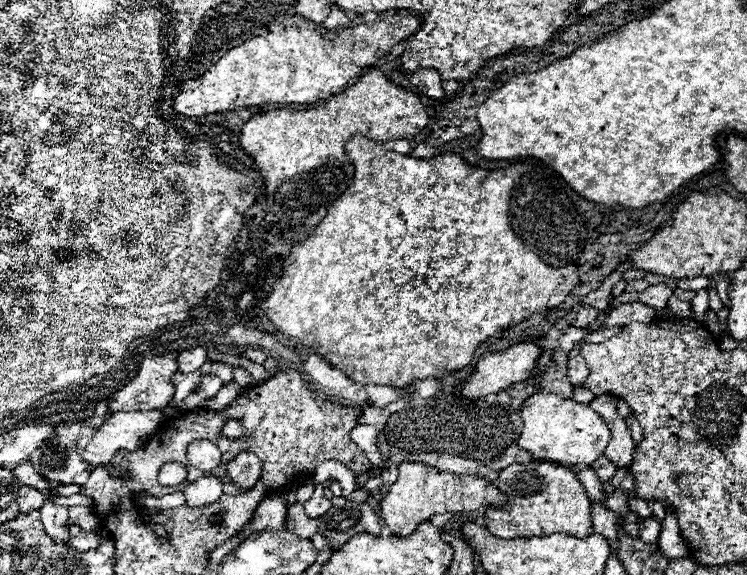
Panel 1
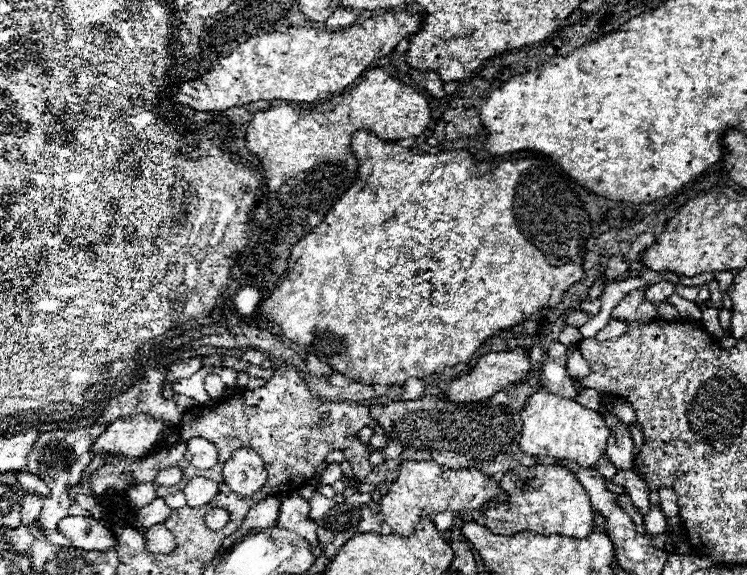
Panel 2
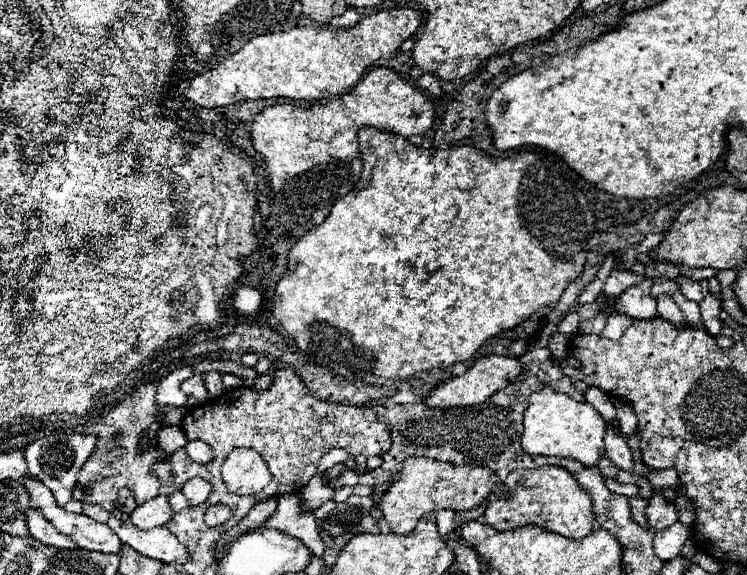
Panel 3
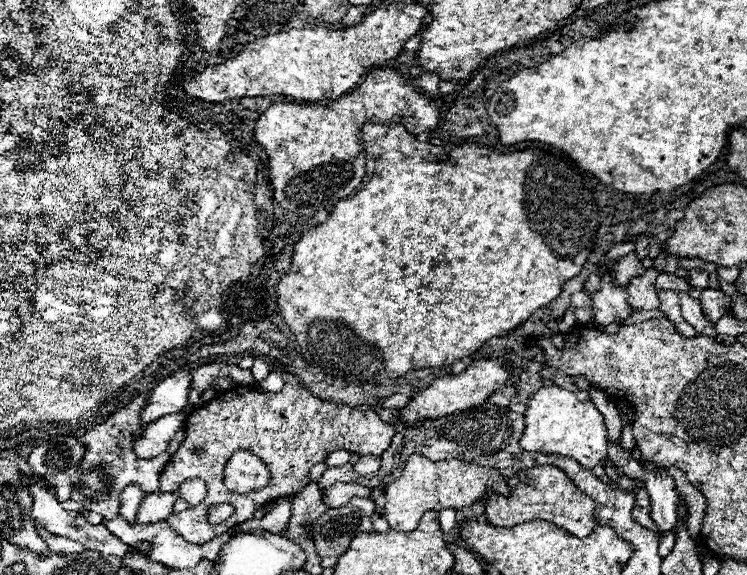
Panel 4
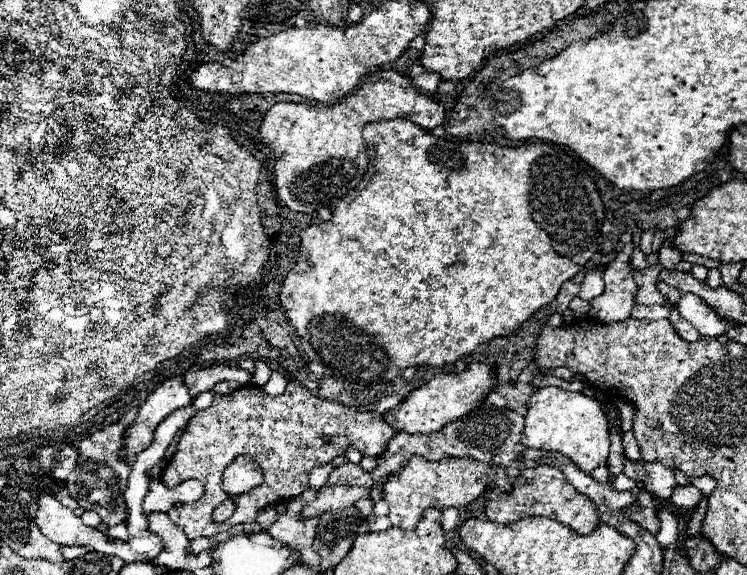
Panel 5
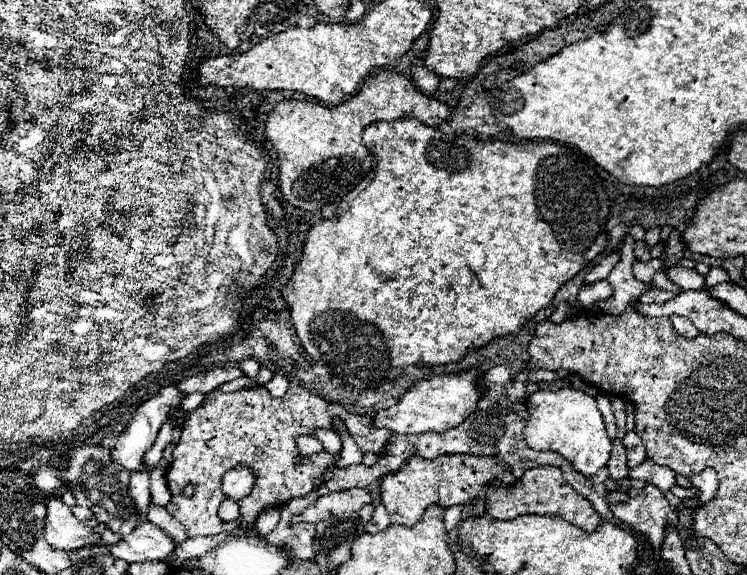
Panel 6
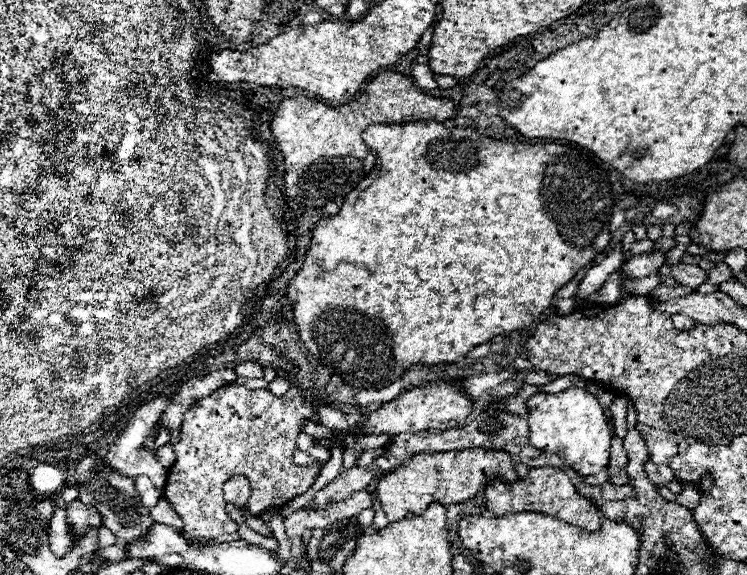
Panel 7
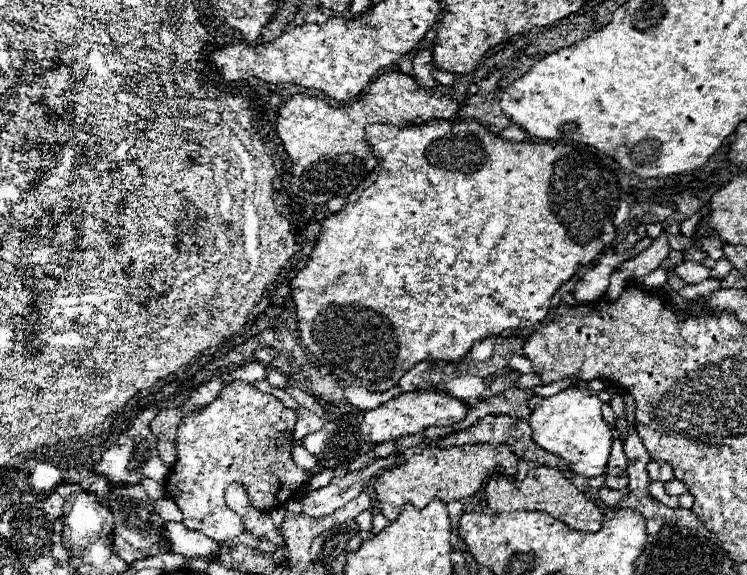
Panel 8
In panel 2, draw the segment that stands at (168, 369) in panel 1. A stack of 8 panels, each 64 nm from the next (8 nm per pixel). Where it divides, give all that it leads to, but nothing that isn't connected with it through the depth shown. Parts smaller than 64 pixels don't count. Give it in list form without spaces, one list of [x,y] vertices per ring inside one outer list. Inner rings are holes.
[[[164,366],[148,368],[130,390],[106,402],[104,414],[98,418],[98,424],[110,424],[120,416],[136,412],[148,412],[150,416],[156,416],[166,424],[176,424],[182,418],[184,408],[176,406],[174,400],[166,400],[162,396],[162,384],[166,380],[166,374],[168,370]]]

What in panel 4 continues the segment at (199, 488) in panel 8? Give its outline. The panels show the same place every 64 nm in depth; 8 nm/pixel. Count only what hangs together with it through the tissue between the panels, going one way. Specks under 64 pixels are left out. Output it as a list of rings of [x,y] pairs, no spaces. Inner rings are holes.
[[[284,372],[282,378],[284,378],[284,386],[282,386],[280,392],[263,392],[256,387],[236,386],[232,390],[226,390],[226,392],[218,394],[208,404],[196,408],[194,412],[190,412],[186,416],[184,426],[182,426],[186,438],[184,438],[182,446],[178,448],[178,452],[170,458],[170,462],[160,472],[160,492],[176,492],[180,488],[180,484],[190,480],[190,478],[202,478],[208,484],[208,494],[206,494],[202,504],[190,506],[188,510],[172,514],[168,518],[170,528],[176,534],[180,534],[186,542],[190,542],[190,544],[206,544],[214,536],[218,536],[218,534],[222,534],[222,532],[226,532],[226,530],[230,530],[230,528],[234,528],[234,526],[238,526],[238,524],[242,524],[246,520],[252,520],[252,514],[262,504],[272,502],[276,498],[298,494],[310,482],[310,478],[308,478],[310,468],[314,464],[322,462],[332,450],[348,450],[348,452],[354,452],[358,456],[368,456],[368,454],[382,456],[382,452],[388,450],[388,444],[390,444],[390,440],[394,436],[394,428],[390,424],[386,424],[386,422],[380,422],[378,414],[374,410],[358,410],[358,408],[350,408],[350,406],[344,406],[344,404],[320,400],[320,398],[312,396],[304,388],[304,384],[296,376],[292,376],[290,372]],[[236,450],[252,450],[270,468],[270,474],[272,474],[270,476],[270,484],[264,490],[252,492],[252,494],[226,492],[226,486],[222,484],[222,470],[224,470],[228,458],[232,456],[232,452],[236,452]],[[222,502],[232,504],[236,508],[234,514],[226,522],[222,522],[218,526],[208,524],[208,520],[206,520],[208,508],[216,506],[216,504],[222,504]]]

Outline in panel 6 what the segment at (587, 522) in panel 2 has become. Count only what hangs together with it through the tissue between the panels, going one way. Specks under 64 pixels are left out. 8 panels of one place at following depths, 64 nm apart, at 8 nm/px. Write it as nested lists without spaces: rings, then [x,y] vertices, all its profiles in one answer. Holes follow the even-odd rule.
[[[556,466],[530,468],[524,472],[524,476],[520,480],[516,480],[508,488],[490,486],[486,490],[486,514],[490,514],[496,520],[514,520],[514,518],[524,516],[524,514],[558,516],[558,518],[566,520],[568,524],[574,524],[576,528],[580,528],[584,532],[594,532],[602,520],[600,514],[592,508],[592,504],[570,488],[570,484],[564,480],[560,468],[556,468]]]

